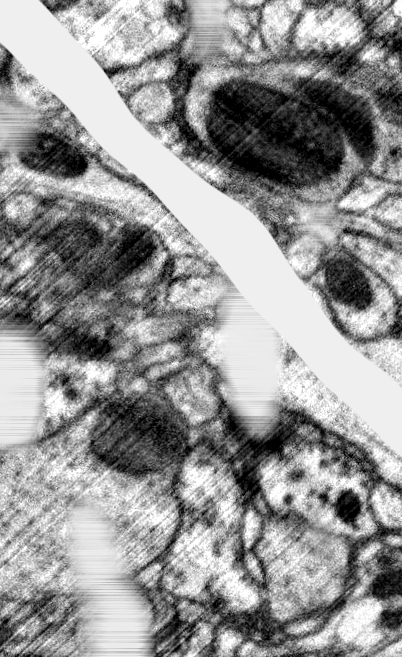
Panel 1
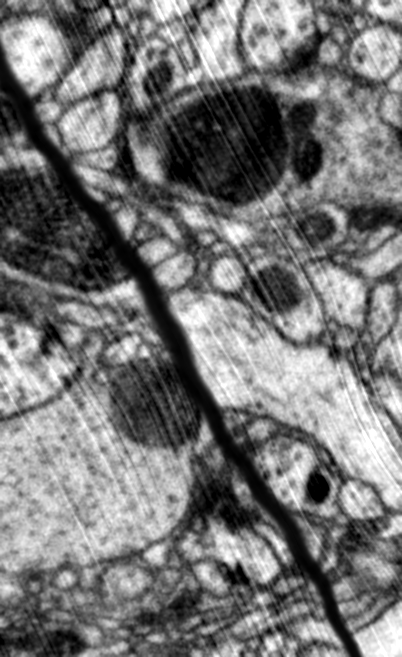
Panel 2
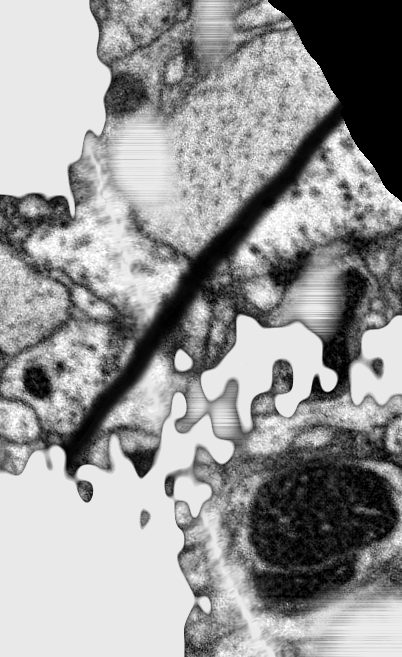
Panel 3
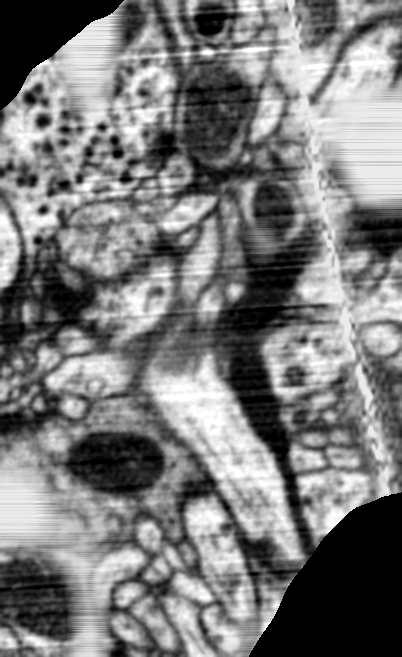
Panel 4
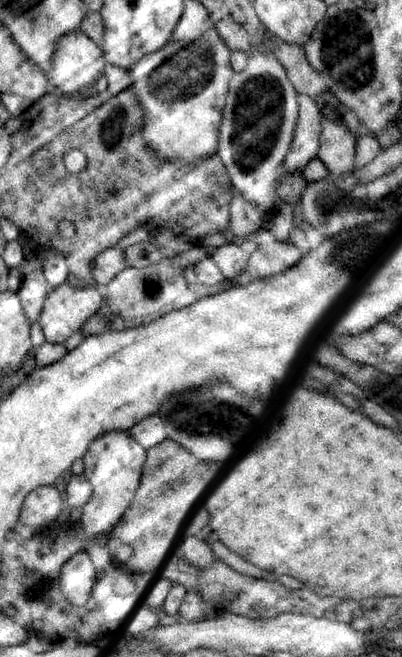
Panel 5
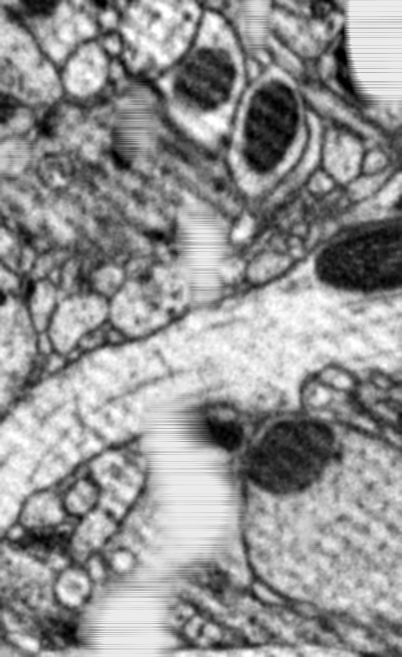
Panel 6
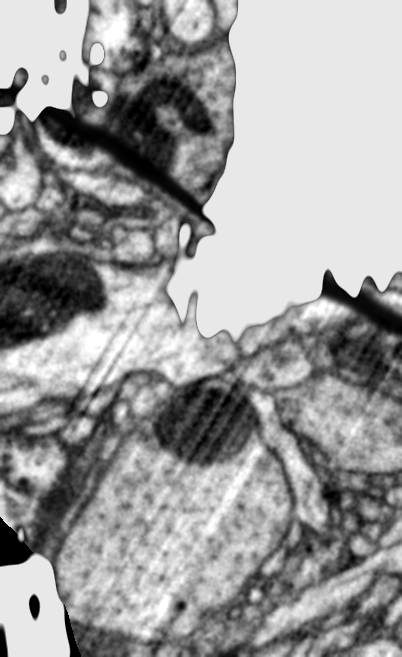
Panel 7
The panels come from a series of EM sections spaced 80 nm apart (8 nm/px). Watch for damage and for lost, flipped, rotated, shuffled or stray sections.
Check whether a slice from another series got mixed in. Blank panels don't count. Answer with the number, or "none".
4

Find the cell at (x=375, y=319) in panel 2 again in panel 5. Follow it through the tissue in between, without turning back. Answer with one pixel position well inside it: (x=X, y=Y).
(x=33, y=293)

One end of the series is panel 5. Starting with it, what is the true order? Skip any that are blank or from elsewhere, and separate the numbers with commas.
5, 6, 7, 2, 1, 3

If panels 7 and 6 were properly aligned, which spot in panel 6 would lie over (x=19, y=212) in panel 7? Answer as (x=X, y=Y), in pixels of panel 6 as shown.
(x=352, y=180)

